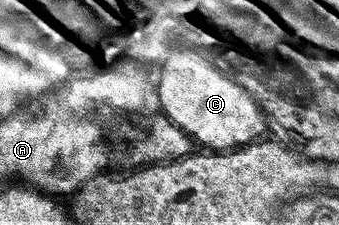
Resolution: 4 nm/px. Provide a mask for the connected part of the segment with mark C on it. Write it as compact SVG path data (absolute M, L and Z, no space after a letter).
M197 48L188 49L177 59L172 59L174 62L169 77L159 86L159 104L165 108L166 117L172 119L198 147L213 152L248 146L260 139L261 129L264 131L267 123L252 93L248 89L245 91L232 73L224 74L220 70L222 67L208 53Z

